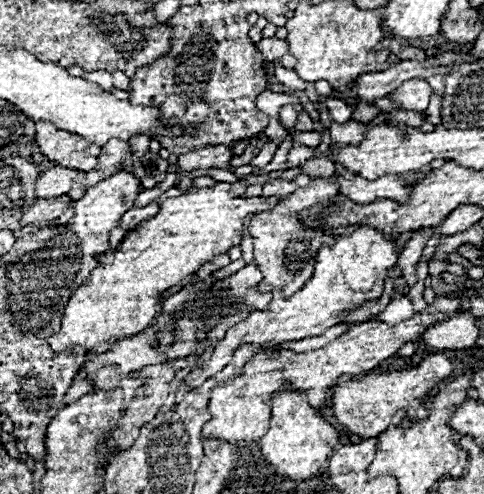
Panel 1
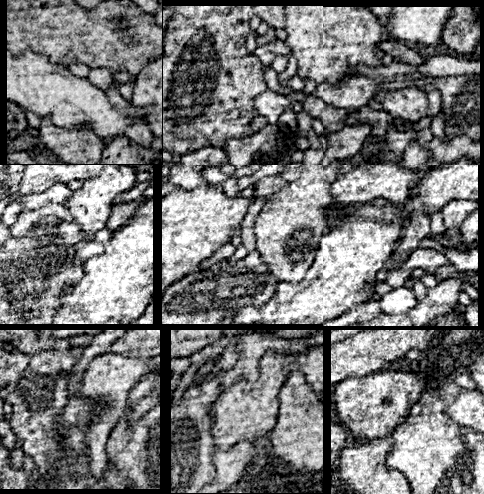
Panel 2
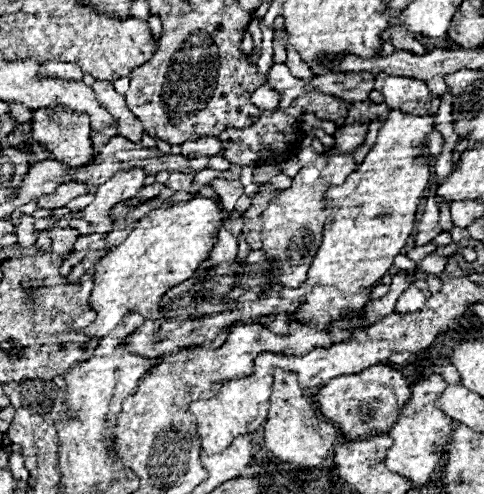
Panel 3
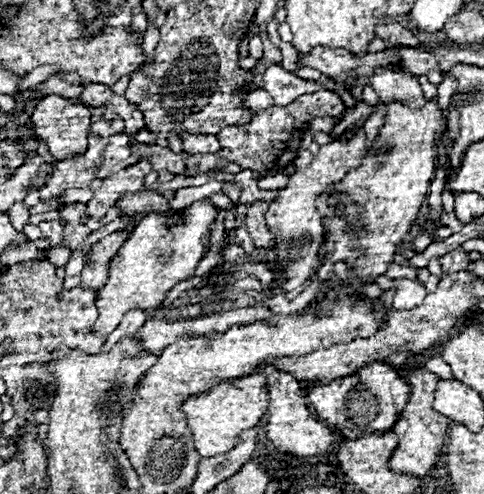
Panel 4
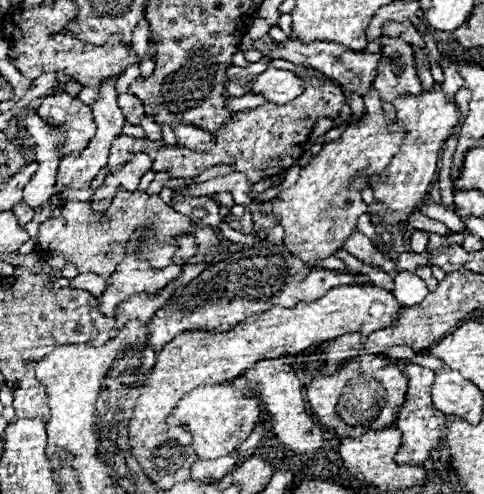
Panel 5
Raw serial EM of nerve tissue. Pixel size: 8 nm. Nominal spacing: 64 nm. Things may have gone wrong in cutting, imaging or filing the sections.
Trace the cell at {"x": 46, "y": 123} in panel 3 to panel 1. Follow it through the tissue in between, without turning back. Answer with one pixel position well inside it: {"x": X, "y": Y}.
{"x": 70, "y": 150}

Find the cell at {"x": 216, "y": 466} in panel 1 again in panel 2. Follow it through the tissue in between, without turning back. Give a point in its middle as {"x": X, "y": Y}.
{"x": 230, "y": 465}

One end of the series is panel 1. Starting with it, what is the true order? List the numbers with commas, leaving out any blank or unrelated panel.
1, 2, 3, 4, 5

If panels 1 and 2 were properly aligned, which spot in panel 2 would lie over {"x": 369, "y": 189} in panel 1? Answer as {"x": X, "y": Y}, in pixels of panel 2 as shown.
{"x": 362, "y": 185}

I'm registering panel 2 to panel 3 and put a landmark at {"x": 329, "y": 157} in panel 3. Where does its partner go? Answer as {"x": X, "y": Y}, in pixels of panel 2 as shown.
{"x": 325, "y": 163}

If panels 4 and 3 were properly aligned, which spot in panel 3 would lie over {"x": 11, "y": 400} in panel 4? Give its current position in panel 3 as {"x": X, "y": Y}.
{"x": 12, "y": 400}

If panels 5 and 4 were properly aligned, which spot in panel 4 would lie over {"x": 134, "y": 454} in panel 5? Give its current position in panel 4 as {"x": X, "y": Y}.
{"x": 132, "y": 454}

